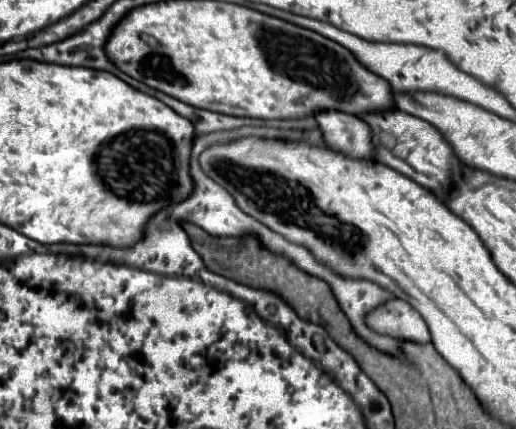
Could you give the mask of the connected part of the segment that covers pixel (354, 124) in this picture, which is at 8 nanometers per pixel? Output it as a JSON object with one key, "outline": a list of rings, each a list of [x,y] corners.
{"outline":[[[323,110],[321,114],[315,114],[313,116],[315,122],[319,124],[321,132],[323,132],[323,140],[325,144],[335,150],[335,152],[341,152],[341,154],[347,154],[351,158],[365,158],[365,160],[375,160],[373,158],[373,142],[369,140],[371,138],[371,128],[361,122],[361,118],[353,116],[353,114],[345,114],[345,112],[339,112],[339,110]]]}

